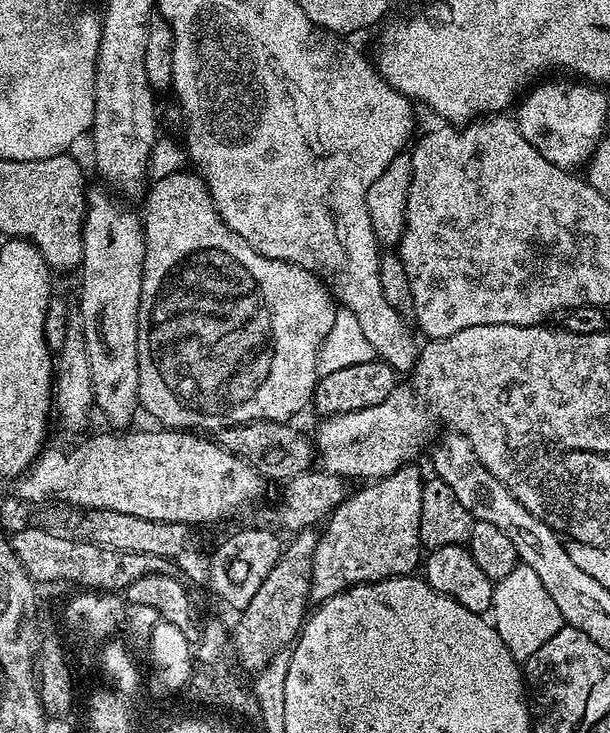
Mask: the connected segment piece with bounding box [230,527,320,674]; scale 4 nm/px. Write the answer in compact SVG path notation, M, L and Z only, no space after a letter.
M315 527L303 528L293 535L292 541L280 550L274 570L266 574L266 582L258 586L258 594L250 598L250 606L239 613L236 629L230 632L230 644L240 655L240 664L249 674L255 674L267 666L275 656L281 655L299 636L304 627L309 597L312 595L312 559L320 541L320 532Z

